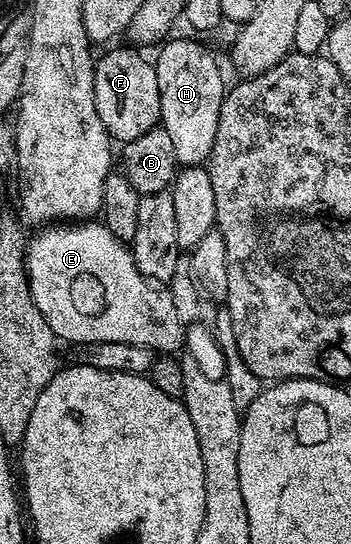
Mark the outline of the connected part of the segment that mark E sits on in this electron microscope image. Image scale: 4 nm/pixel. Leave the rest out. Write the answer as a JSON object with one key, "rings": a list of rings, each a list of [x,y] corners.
{"rings":[[[88,220],[83,224],[52,224],[41,230],[44,231],[33,238],[31,235],[26,242],[28,283],[34,304],[38,304],[38,310],[42,316],[46,316],[46,324],[50,324],[57,339],[64,341],[65,338],[75,344],[138,344],[153,352],[176,352],[185,345],[186,324],[179,319],[178,306],[174,304],[171,289],[138,272],[131,249],[117,241],[114,233],[108,231],[104,224]]]}

